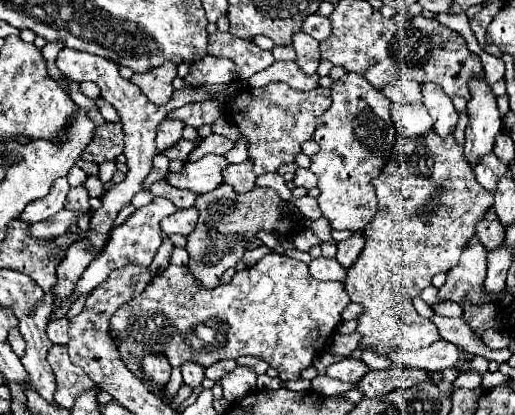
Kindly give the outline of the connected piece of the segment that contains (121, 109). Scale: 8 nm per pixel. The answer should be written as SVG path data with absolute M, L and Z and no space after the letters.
M65 47L59 57L57 57L57 67L65 73L67 79L71 81L93 81L99 85L101 89L101 97L105 101L109 101L117 113L121 115L121 123L123 123L123 133L125 133L125 151L123 155L127 157L127 179L119 185L111 185L109 191L103 195L103 207L97 209L91 217L91 223L89 223L89 229L85 233L87 241L77 241L73 243L69 249L67 249L67 257L63 259L63 263L59 265L57 269L57 277L59 277L59 283L57 283L57 293L53 293L53 307L57 307L65 297L69 297L69 293L73 293L73 285L77 283L77 277L81 277L81 273L85 271L85 267L97 257L97 253L101 253L105 241L107 241L107 233L109 229L113 227L113 221L119 213L121 207L129 205L129 201L133 199L135 193L141 191L143 187L143 179L147 177L149 173L149 167L153 163L153 155L157 153L155 151L155 133L157 133L157 127L159 123L167 117L169 111L177 109L177 107L183 107L187 103L197 103L197 101L221 101L221 103L227 103L229 99L237 97L239 93L239 83L231 83L225 91L219 91L219 93L207 93L203 87L183 87L179 91L173 93L171 101L167 105L153 105L139 89L137 85L133 85L129 79L123 79L119 75L119 67L111 61L111 59L105 59L105 57L97 57L97 55L91 55L91 53L85 53L85 51L77 51L77 49L69 49Z

